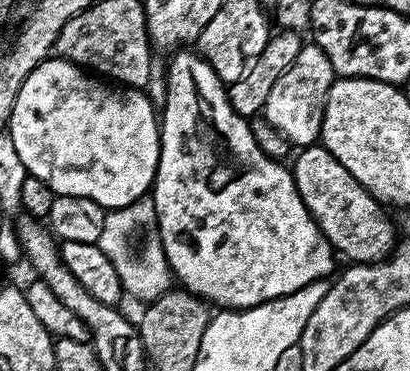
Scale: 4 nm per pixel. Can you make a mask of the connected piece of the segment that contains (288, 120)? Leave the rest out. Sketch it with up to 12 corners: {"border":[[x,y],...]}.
{"border":[[302,45],[275,81],[263,117],[294,148],[321,137],[335,72]]}

